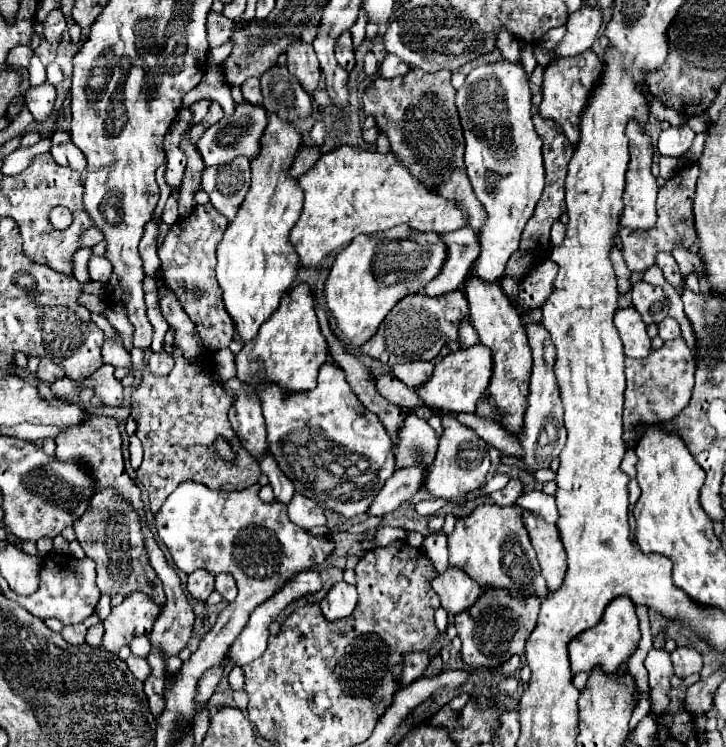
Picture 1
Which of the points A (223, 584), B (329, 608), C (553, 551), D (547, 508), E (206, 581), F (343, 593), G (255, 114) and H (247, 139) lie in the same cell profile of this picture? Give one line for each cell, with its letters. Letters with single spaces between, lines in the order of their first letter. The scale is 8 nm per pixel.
A
B F
C
D
E
G H

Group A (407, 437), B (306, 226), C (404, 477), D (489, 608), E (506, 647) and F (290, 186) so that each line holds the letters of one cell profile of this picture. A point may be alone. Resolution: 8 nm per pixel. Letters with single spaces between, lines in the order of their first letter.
A
B
C
D E
F

